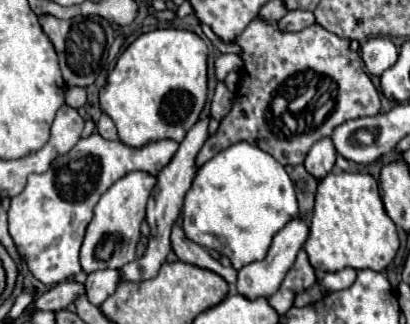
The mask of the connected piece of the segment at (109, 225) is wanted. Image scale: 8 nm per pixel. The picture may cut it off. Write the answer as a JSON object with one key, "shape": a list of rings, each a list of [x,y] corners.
{"shape":[[[129,172],[119,178],[95,204],[95,216],[87,226],[85,240],[81,246],[81,268],[83,272],[95,272],[103,268],[123,268],[135,260],[135,250],[141,238],[141,222],[145,220],[147,200],[157,184],[157,176],[149,172]]]}

